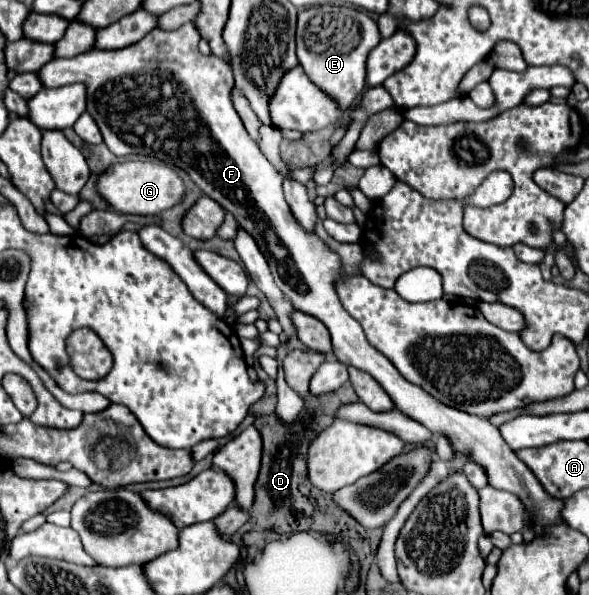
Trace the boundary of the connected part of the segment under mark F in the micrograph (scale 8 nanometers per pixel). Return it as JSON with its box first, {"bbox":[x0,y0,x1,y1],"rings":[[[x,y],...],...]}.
{"bbox":[39,23,565,531],"rings":[[[187,23],[175,31],[153,29],[141,41],[125,49],[117,49],[117,51],[91,49],[87,53],[81,53],[79,57],[51,59],[47,65],[43,65],[43,69],[39,69],[39,77],[43,79],[45,87],[63,87],[67,83],[83,83],[87,87],[87,111],[93,115],[95,123],[99,125],[103,141],[113,155],[117,157],[147,155],[147,157],[157,157],[169,165],[177,165],[179,169],[183,169],[205,195],[217,201],[223,209],[231,211],[237,223],[247,233],[251,233],[251,237],[255,239],[255,243],[259,245],[261,253],[265,255],[271,267],[271,275],[275,283],[279,285],[279,289],[283,289],[285,297],[295,305],[297,311],[317,317],[329,329],[331,341],[333,341],[333,353],[337,355],[341,363],[353,365],[369,373],[387,391],[387,395],[393,399],[399,411],[403,411],[407,417],[425,425],[433,435],[445,435],[457,453],[469,457],[473,463],[483,467],[483,471],[487,473],[489,485],[493,489],[515,493],[525,507],[525,519],[531,525],[535,525],[537,531],[543,531],[551,525],[563,525],[565,523],[561,517],[561,511],[565,507],[563,501],[545,493],[543,485],[533,475],[533,471],[521,459],[517,459],[515,451],[507,449],[507,443],[503,441],[497,427],[493,427],[483,417],[469,415],[465,411],[459,411],[459,409],[453,409],[441,403],[439,399],[425,393],[419,385],[411,385],[383,353],[379,353],[375,347],[369,345],[359,321],[355,321],[345,311],[345,307],[341,305],[339,293],[337,293],[337,283],[345,277],[345,267],[341,263],[341,257],[335,251],[331,251],[331,247],[315,231],[307,231],[295,219],[295,215],[291,213],[283,197],[283,189],[281,189],[283,177],[263,157],[263,153],[259,151],[259,145],[249,137],[249,133],[243,127],[241,117],[233,109],[233,103],[231,103],[233,73],[231,73],[229,63],[223,61],[221,57],[201,55],[197,45],[199,45],[199,33],[193,27],[193,23]]]}

